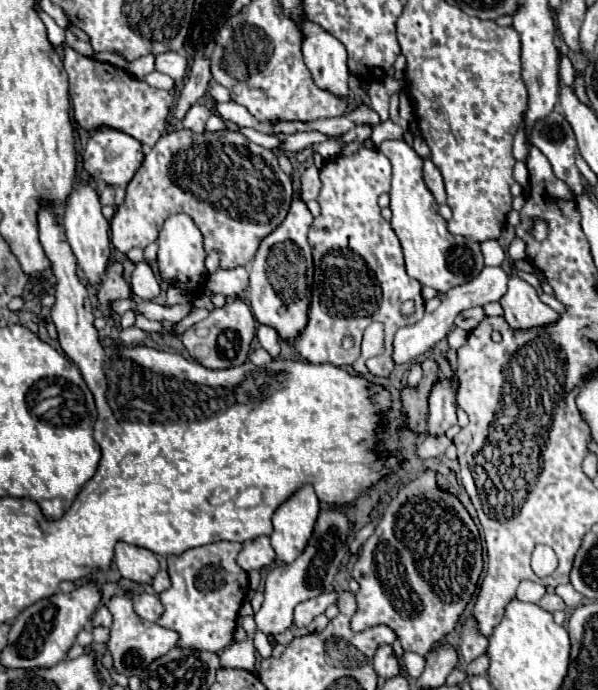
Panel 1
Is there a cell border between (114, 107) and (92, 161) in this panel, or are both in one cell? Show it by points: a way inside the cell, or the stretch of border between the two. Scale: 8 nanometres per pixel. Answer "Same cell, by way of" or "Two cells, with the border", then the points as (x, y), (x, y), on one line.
Two cells, with the border (90, 133), (99, 126), (110, 126), (117, 130), (125, 131), (125, 134), (133, 135), (133, 138), (139, 140), (145, 149)

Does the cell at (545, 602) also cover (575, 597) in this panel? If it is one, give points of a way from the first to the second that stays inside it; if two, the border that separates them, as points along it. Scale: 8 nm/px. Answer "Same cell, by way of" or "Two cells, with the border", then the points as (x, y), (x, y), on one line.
Two cells, with the border (555, 593), (563, 599), (563, 602), (565, 602), (565, 604), (568, 606), (569, 611)

